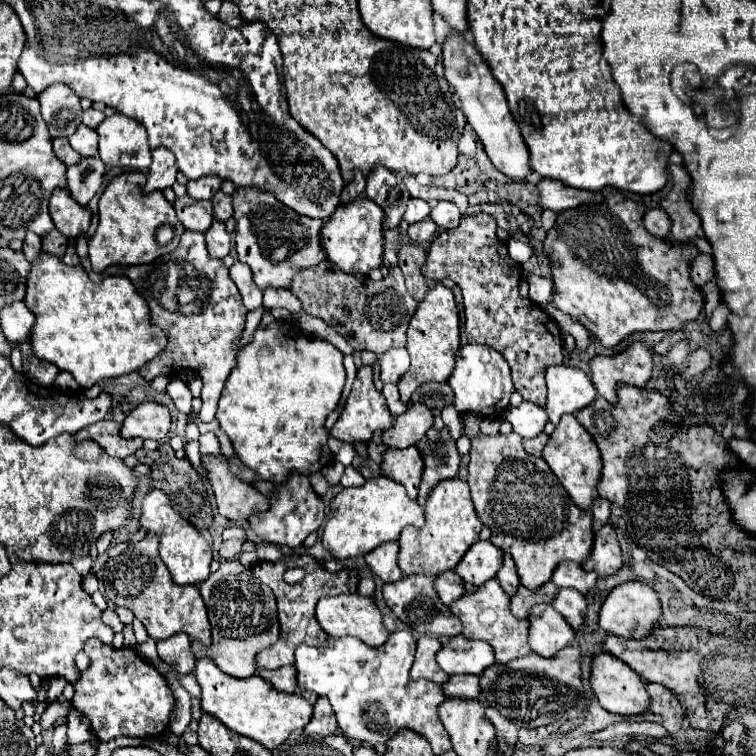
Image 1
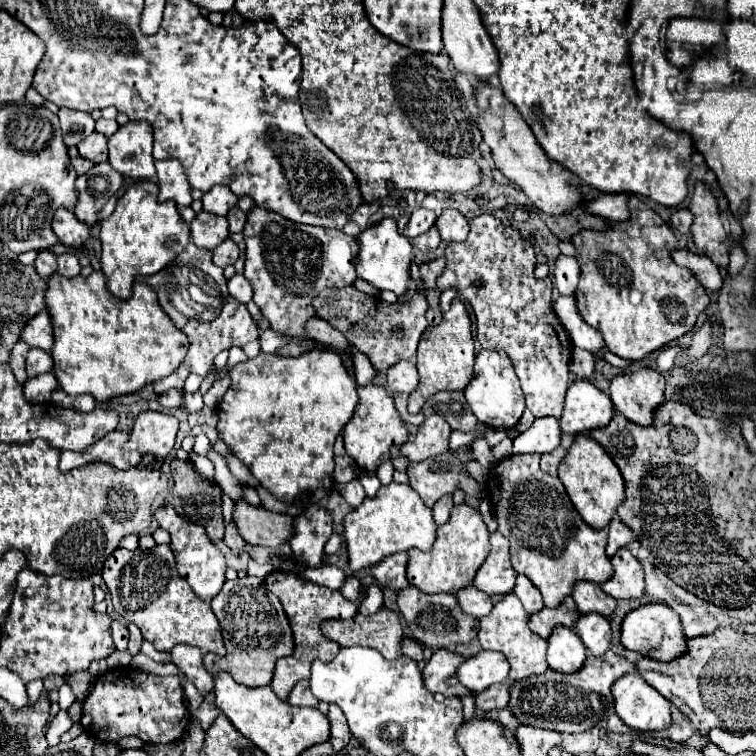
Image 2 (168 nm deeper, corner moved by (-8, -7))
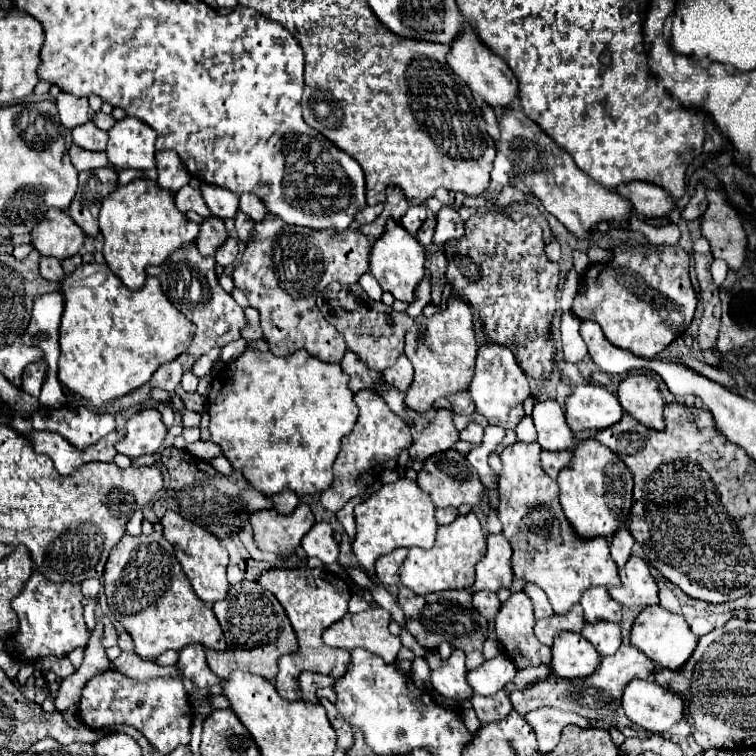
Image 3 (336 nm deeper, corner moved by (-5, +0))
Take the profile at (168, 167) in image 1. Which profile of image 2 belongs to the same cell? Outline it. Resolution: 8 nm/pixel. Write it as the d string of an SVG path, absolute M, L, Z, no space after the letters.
M177 159L155 161L159 177L159 201L175 201L179 207L191 205L191 185Z

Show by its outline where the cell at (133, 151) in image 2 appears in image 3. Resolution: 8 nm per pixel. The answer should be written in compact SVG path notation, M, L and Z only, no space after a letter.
M122 118L110 128L110 140L106 146L106 154L110 164L118 170L136 168L136 170L152 170L156 166L154 142L156 134L138 118Z

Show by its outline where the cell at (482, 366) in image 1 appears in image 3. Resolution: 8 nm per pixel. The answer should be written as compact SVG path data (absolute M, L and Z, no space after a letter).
M482 344L478 348L476 372L474 372L474 378L472 378L468 392L476 404L478 414L482 414L488 420L488 424L502 426L506 430L518 426L518 422L524 416L522 402L532 394L528 378L524 376L524 372L516 364L514 354L500 344Z

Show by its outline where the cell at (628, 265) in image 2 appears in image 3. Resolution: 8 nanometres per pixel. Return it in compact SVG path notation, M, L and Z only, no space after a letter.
M678 246L616 248L610 262L586 270L584 290L576 294L572 312L580 320L598 322L610 344L642 358L654 358L684 334L696 312L688 266L690 256Z

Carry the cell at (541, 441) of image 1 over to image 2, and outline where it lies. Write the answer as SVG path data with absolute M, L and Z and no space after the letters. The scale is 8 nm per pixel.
M557 447L553 453L543 453L541 455L541 469L549 475L557 475L557 465L565 457L565 453L567 451L563 447Z

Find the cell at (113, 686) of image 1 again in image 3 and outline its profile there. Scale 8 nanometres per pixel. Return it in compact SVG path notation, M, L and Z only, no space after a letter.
M106 670L98 676L92 676L86 682L78 704L78 714L82 722L94 730L100 730L110 724L132 726L140 730L160 754L170 754L176 746L188 744L194 720L194 708L178 678L156 678L138 682L114 670Z

